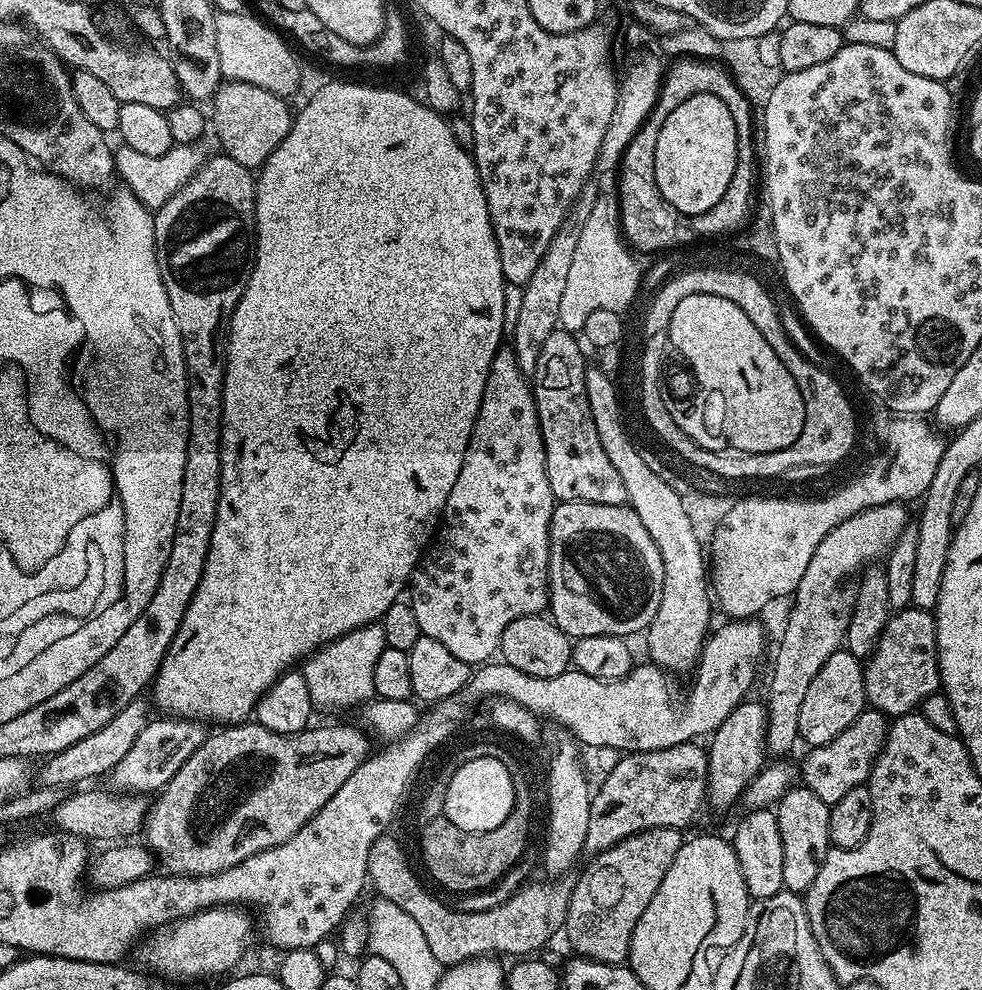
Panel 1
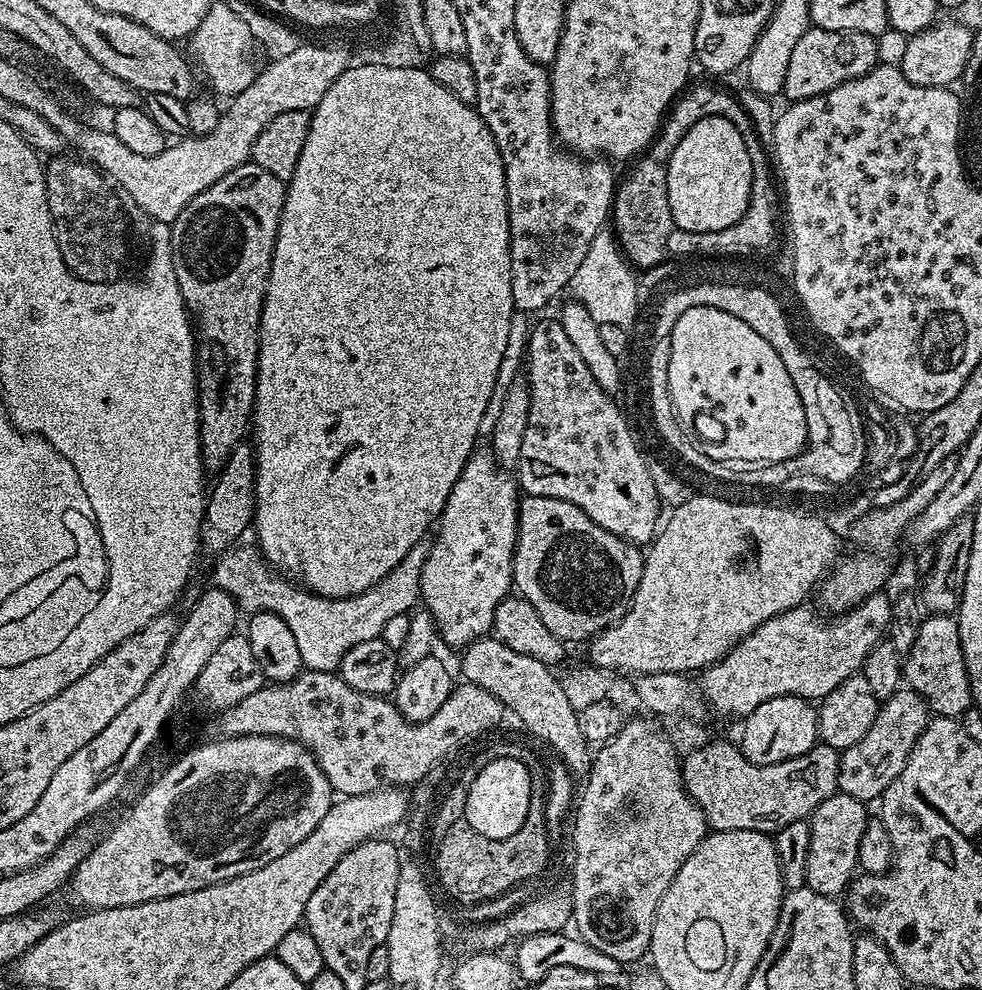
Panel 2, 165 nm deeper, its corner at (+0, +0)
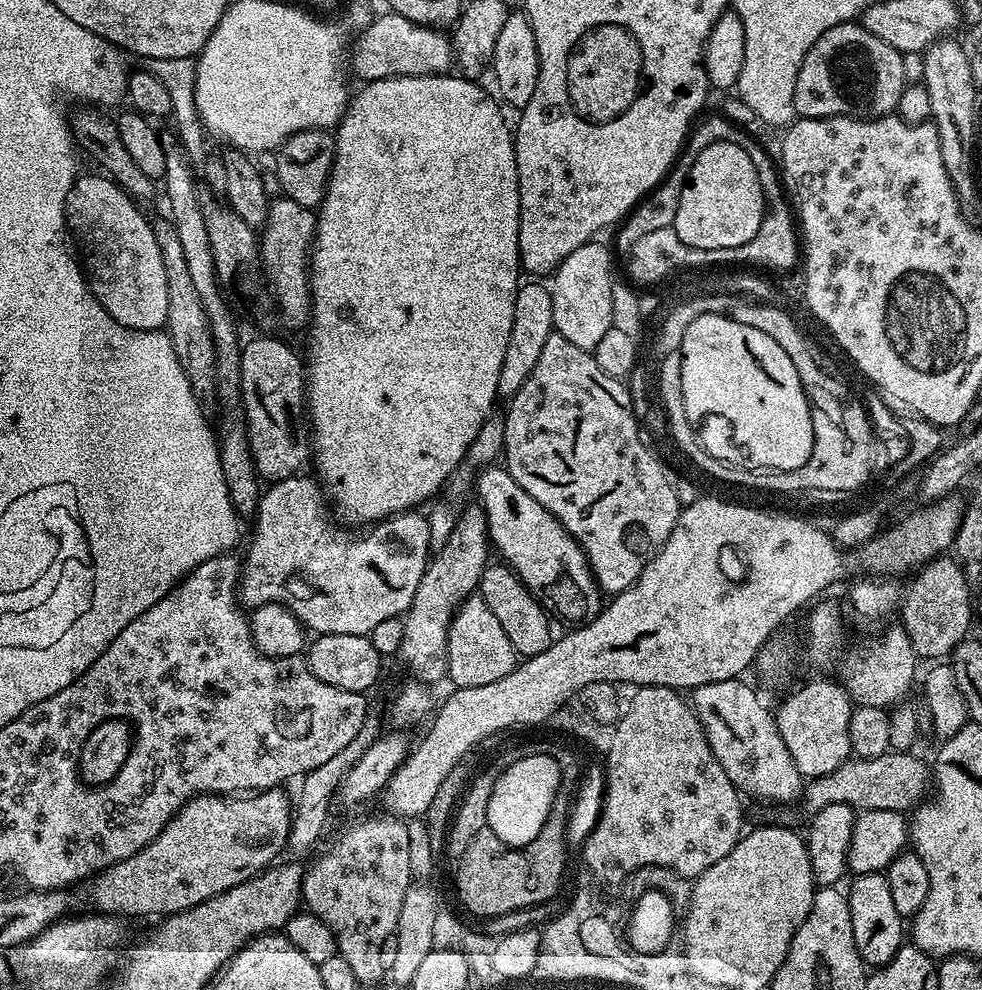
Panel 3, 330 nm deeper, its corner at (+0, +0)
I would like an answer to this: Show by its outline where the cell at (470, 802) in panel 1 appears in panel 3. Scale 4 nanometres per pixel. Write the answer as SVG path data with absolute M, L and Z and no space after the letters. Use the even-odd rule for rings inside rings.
M552 756L522 758L494 783L488 803L488 829L510 848L525 848L544 829L552 809L555 794L560 788L560 761Z

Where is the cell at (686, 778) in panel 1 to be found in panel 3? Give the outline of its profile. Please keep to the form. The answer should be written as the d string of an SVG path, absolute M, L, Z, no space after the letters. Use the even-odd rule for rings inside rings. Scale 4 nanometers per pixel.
M889 750L878 758L849 758L838 770L834 770L825 776L817 776L809 779L806 784L806 796L808 792L809 813L815 814L826 806L835 804L849 804L854 810L894 810L895 812L911 813L925 799L926 791L930 788L930 768L926 763L916 757L912 752L893 752Z

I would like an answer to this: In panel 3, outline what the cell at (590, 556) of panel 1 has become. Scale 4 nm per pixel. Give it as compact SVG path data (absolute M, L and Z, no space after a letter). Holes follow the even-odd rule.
M484 466L477 472L480 473L477 474L476 480L474 476L474 492L476 488L477 494L480 495L478 503L486 514L488 539L491 547L495 551L496 548L500 551L499 559L515 572L528 591L544 605L553 617L561 616L562 619L569 620L572 623L569 625L572 626L580 626L594 619L602 611L602 593L596 582L596 576L588 564L588 556L584 552L584 547L556 521L548 510L538 502L534 502L534 498L530 498L530 494L526 494L526 490L518 486L518 482L514 482L507 468Z

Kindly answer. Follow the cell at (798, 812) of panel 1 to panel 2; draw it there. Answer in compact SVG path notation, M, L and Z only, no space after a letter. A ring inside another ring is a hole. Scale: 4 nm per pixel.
M837 791L826 802L812 811L808 820L810 830L810 850L806 854L805 885L814 894L822 894L833 898L847 893L858 872L858 845L862 843L862 834L866 834L866 826L870 819L869 805L858 798L850 798L850 794Z

